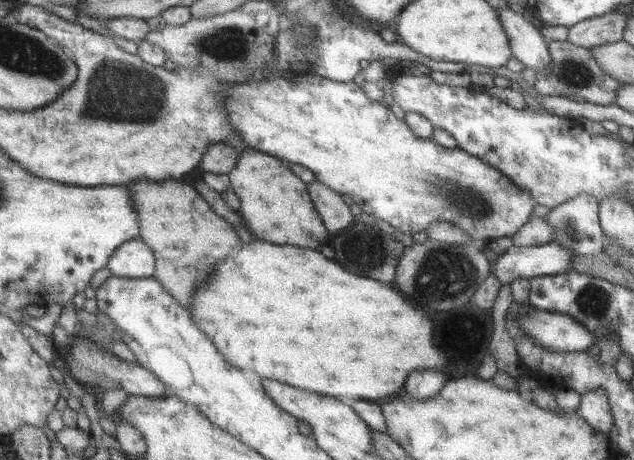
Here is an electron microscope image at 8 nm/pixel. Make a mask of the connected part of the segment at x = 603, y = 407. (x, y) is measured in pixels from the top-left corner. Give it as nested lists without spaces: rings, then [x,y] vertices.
[[[597,388],[582,395],[577,413],[597,431],[608,434],[613,427],[614,417],[604,388]]]

